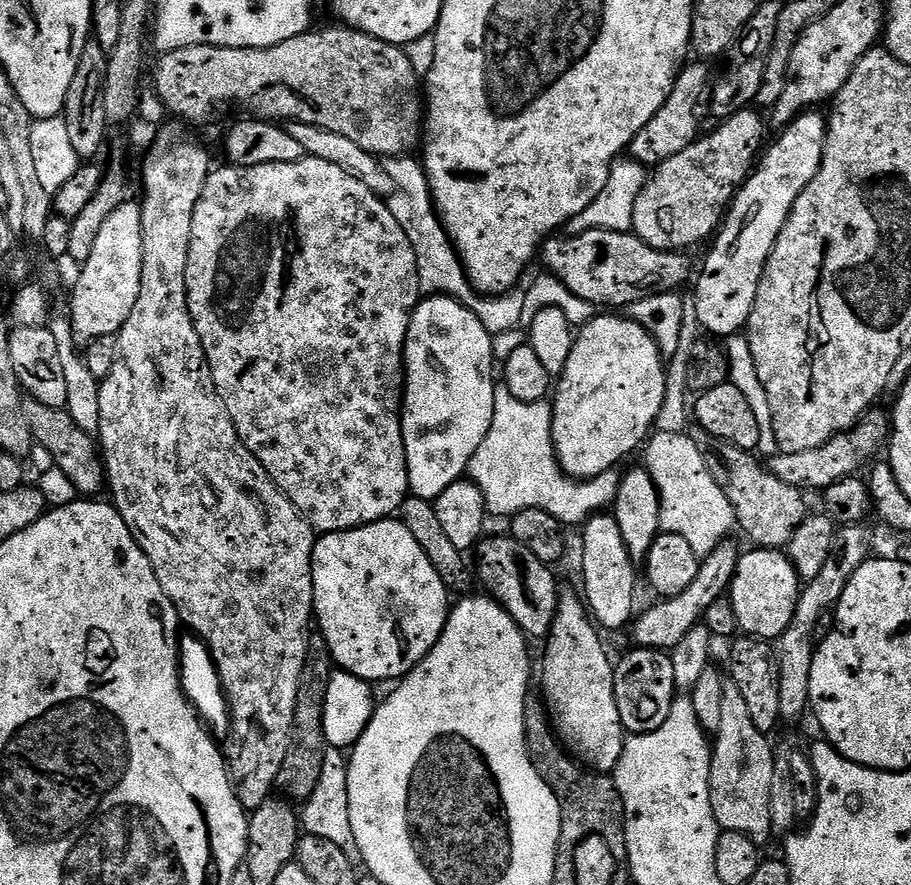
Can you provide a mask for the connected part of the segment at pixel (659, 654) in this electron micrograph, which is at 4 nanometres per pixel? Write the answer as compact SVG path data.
M633 647L614 664L614 698L618 702L618 714L625 733L641 736L658 730L666 718L670 718L672 701L678 695L674 682L674 666L667 651L655 648Z

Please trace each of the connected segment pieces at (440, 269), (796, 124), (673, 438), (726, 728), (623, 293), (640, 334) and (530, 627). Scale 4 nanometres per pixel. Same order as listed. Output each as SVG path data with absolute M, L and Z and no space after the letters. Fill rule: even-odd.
M411 155L394 156L383 161L386 174L394 178L395 192L387 197L386 203L390 214L398 218L398 226L406 230L406 238L410 238L410 246L414 246L414 254L418 262L418 278L420 290L425 297L452 296L460 304L465 304L474 315L493 334L514 330L521 327L522 310L526 306L524 292L513 290L498 296L478 294L464 273L464 263L452 245L443 222L436 215L436 205L432 202L432 191L428 185L428 175L424 172L423 163Z
M816 110L803 112L783 128L773 144L771 141L767 145L762 159L740 187L711 241L712 249L704 260L704 269L696 280L694 293L701 329L705 333L713 332L708 333L713 337L735 336L748 327L760 279L778 234L782 234L782 226L786 226L786 218L790 218L798 194L814 182L814 174L820 169L828 121L818 113Z
M656 432L643 452L643 467L652 475L660 491L660 531L682 534L682 538L690 542L694 554L702 558L710 555L723 540L733 535L732 528L734 532L737 527L736 515L730 506L730 498L722 494L722 486L718 486L708 473L706 462L698 446L694 446L691 435Z
M728 682L724 686L724 701L722 702L722 726L714 733L712 750L712 809L714 818L721 829L726 832L737 832L748 836L757 846L764 846L768 836L773 835L770 822L770 786L774 786L774 770L776 769L777 753L772 752L772 744L765 733L754 726L750 718L750 710L742 699L738 686Z
M601 226L583 232L580 236L571 234L556 234L544 241L542 245L542 260L549 273L561 280L578 298L590 302L593 306L605 304L608 310L624 310L628 305L657 296L663 292L674 292L683 289L688 280L687 255L679 252L663 252L652 248L646 242L639 240L631 231L611 232L607 226Z
M600 314L593 315L592 319L581 327L584 329L582 329L581 332L579 329L579 331L575 333L572 341L572 349L570 350L570 358L566 358L566 370L558 378L558 383L554 388L554 399L551 401L552 444L556 448L556 456L560 459L560 468L567 476L572 477L573 480L593 480L596 476L601 476L604 472L613 471L613 469L617 467L616 463L618 463L619 460L626 459L636 447L639 449L641 445L649 439L650 433L653 431L656 419L658 418L658 412L662 408L663 399L666 398L666 360L665 357L661 356L652 335L649 334L641 324L634 322L627 315L604 315L608 316L600 316Z
M511 535L492 536L481 539L475 549L476 560L480 563L478 580L485 584L487 591L514 618L525 637L543 641L552 629L556 607L560 601L561 589L556 588L556 576L549 565L543 564L526 546L512 539Z

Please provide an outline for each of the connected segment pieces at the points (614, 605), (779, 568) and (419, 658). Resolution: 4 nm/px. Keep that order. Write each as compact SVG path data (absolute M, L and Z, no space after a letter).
M597 514L583 525L582 532L584 545L580 548L580 568L584 571L582 596L586 601L586 607L593 621L601 629L627 629L633 623L634 613L637 611L638 568L626 550L626 542L622 542L622 530L618 530L616 517L612 514Z
M753 547L751 551L741 555L738 570L732 579L730 595L734 614L738 614L738 629L741 633L757 640L775 642L794 618L802 581L783 551L758 547Z
M389 518L345 532L325 532L312 551L314 620L319 635L328 643L337 669L369 682L399 681L418 667L438 642L448 621L450 590L430 562L426 550L418 546L403 520Z

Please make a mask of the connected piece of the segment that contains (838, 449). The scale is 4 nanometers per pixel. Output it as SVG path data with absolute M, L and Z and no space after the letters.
M876 411L865 412L855 428L848 429L847 432L835 436L833 440L814 450L806 450L798 454L786 454L785 452L776 454L772 461L767 461L766 467L775 476L782 478L782 482L790 482L790 486L801 490L809 490L808 488L823 490L842 478L857 475L861 471L859 468L867 469L879 457L876 455L883 448L885 451L890 440L889 413Z

